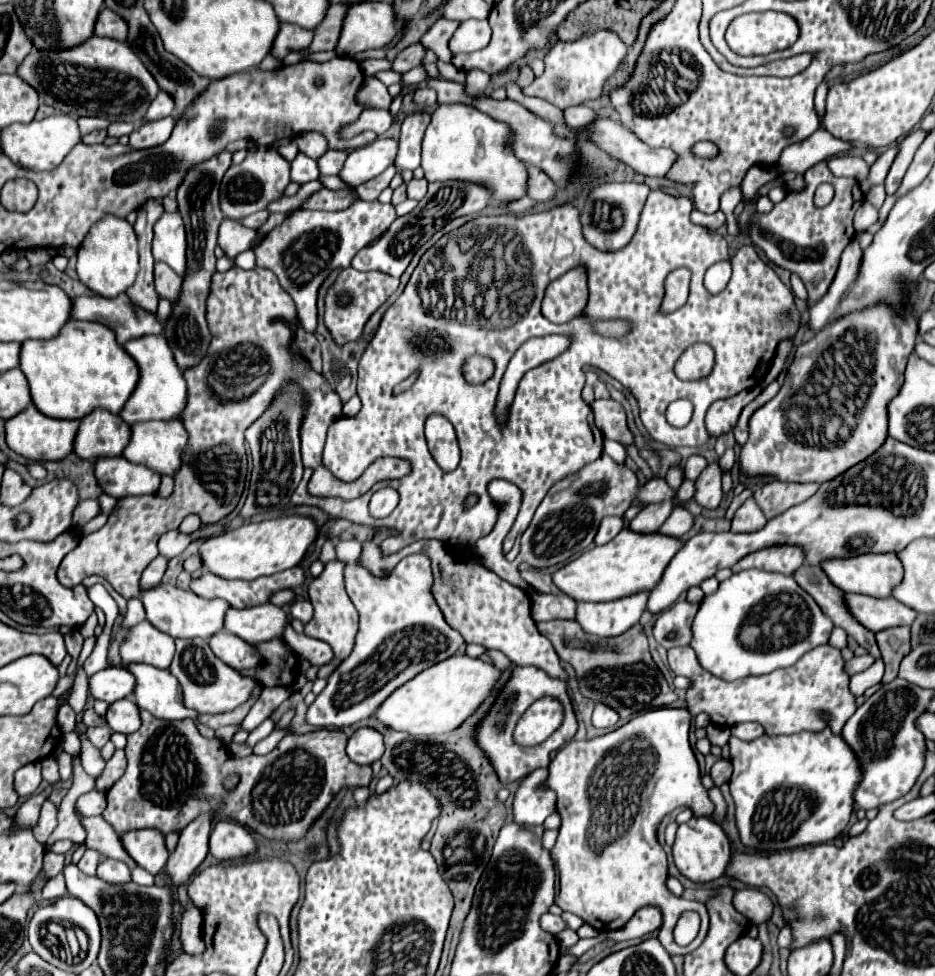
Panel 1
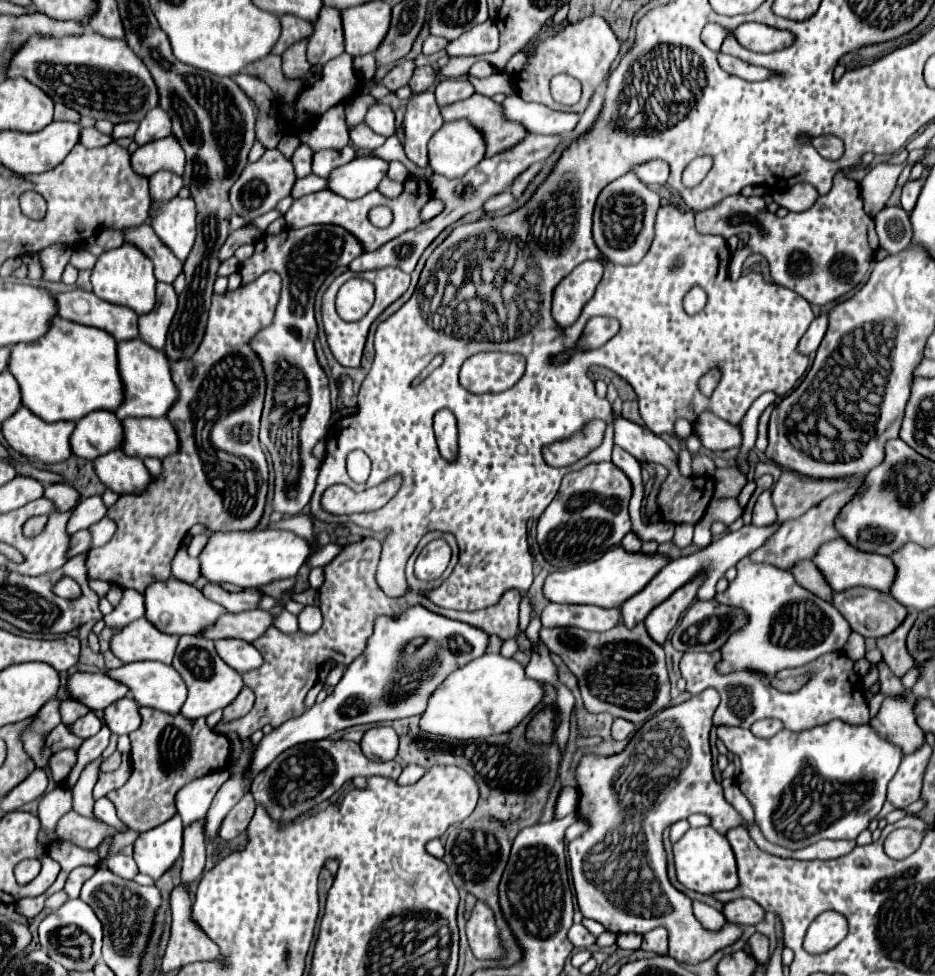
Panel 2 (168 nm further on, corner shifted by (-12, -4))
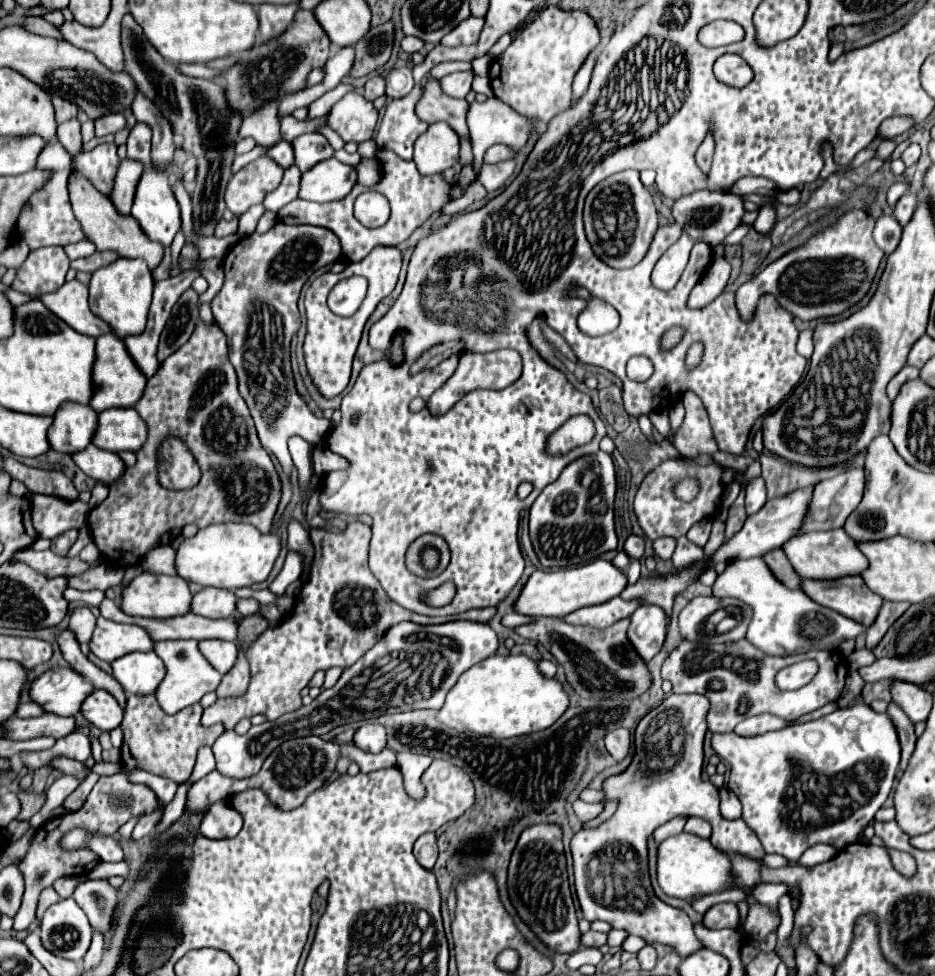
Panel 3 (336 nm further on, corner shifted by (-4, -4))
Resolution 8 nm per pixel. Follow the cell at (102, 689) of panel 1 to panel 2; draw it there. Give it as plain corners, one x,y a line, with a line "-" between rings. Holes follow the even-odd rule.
76,672
70,676
66,684
68,698
84,704
92,712
104,710
108,704
120,700
120,696
128,694
128,688
112,680
108,674
98,672

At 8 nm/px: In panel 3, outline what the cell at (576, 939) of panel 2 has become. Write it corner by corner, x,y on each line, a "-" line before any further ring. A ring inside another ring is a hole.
584,932
580,936
580,946
594,946
594,948
600,948
606,944
606,934
600,934
600,932

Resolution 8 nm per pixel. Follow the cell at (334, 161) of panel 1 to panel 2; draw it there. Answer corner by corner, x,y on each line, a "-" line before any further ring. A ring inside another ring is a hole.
344,146
342,150
318,150
312,156
312,172
316,176
326,178
328,172
332,172
332,168
350,162
356,156
352,146

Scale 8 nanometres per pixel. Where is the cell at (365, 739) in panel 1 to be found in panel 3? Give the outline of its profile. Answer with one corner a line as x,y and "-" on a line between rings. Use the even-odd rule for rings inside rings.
366,724
360,726
354,734
354,744
364,752
380,752
386,748
388,736
382,724

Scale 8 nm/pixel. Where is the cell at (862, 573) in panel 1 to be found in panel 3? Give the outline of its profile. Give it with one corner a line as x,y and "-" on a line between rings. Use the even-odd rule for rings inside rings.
842,528
828,530
828,532
808,532
808,534
796,536
784,542
782,550
786,552
794,570
802,578
810,578
810,580
836,580
840,576
860,576
868,568
866,556
860,552
856,542
852,542

